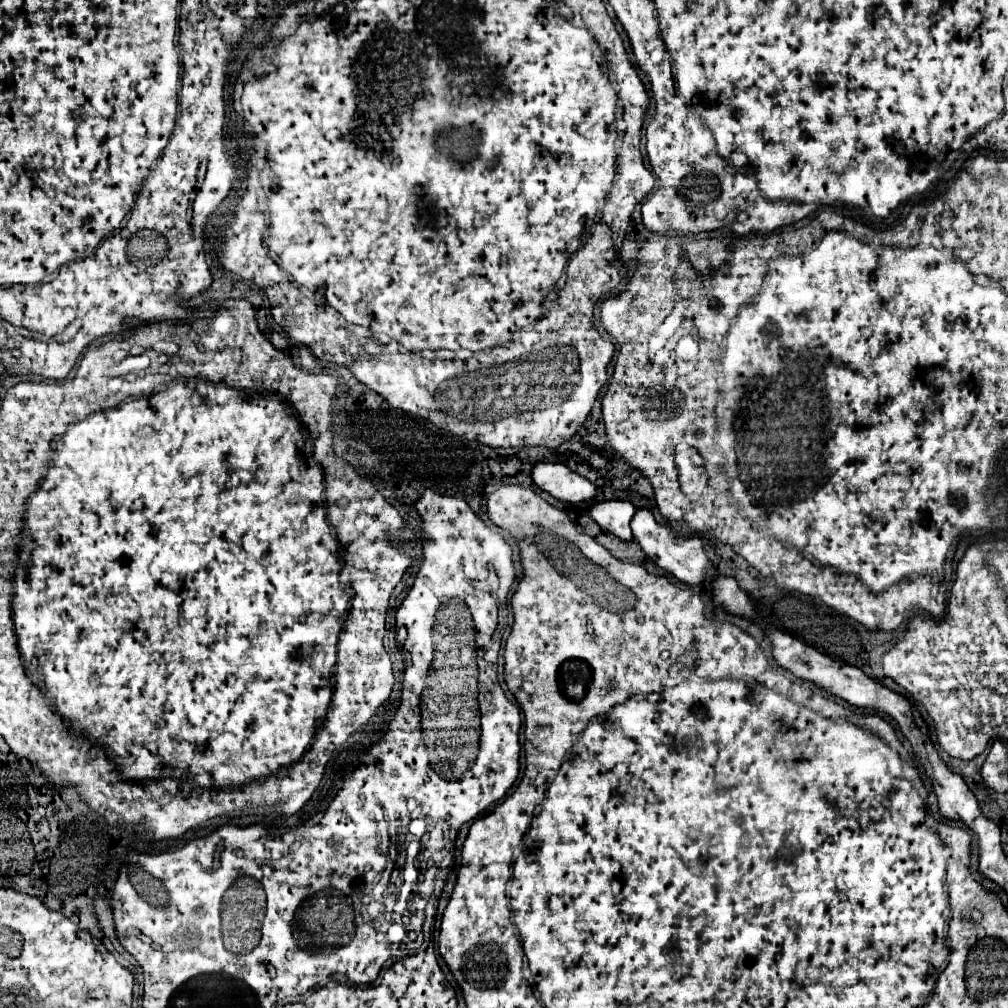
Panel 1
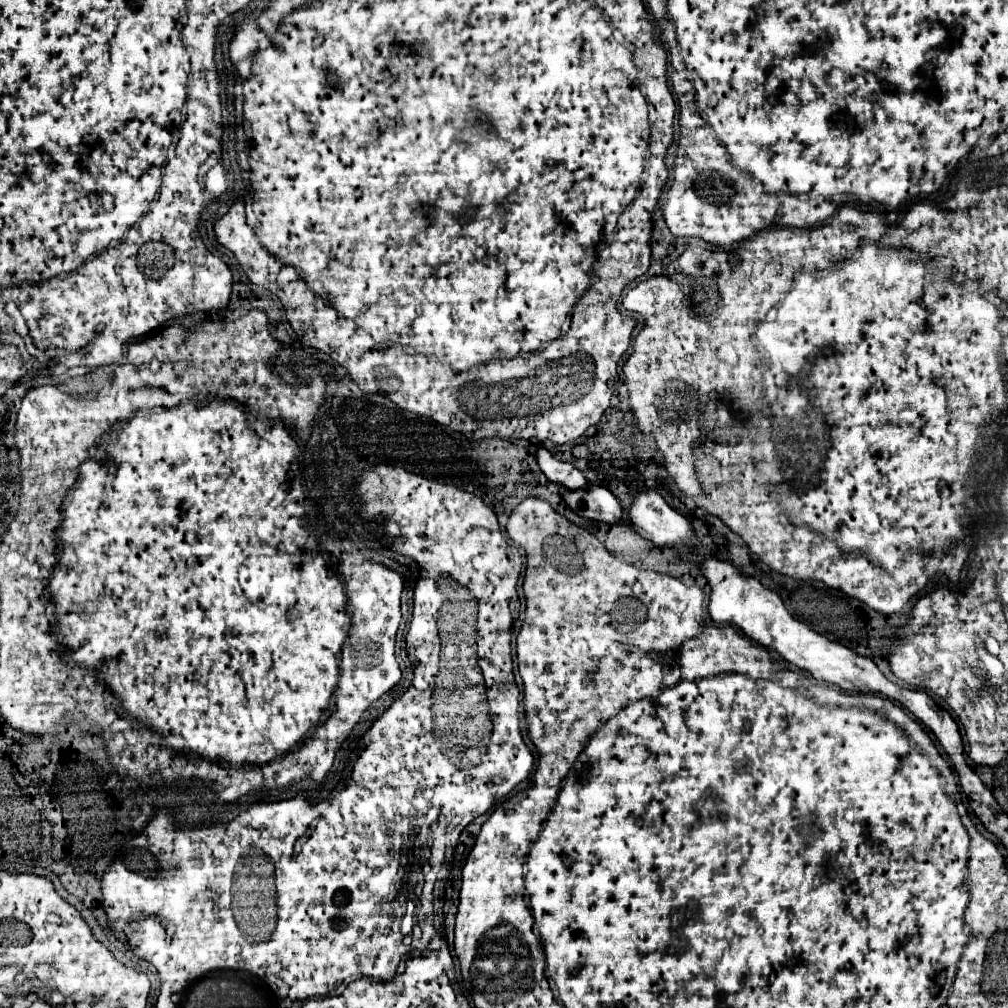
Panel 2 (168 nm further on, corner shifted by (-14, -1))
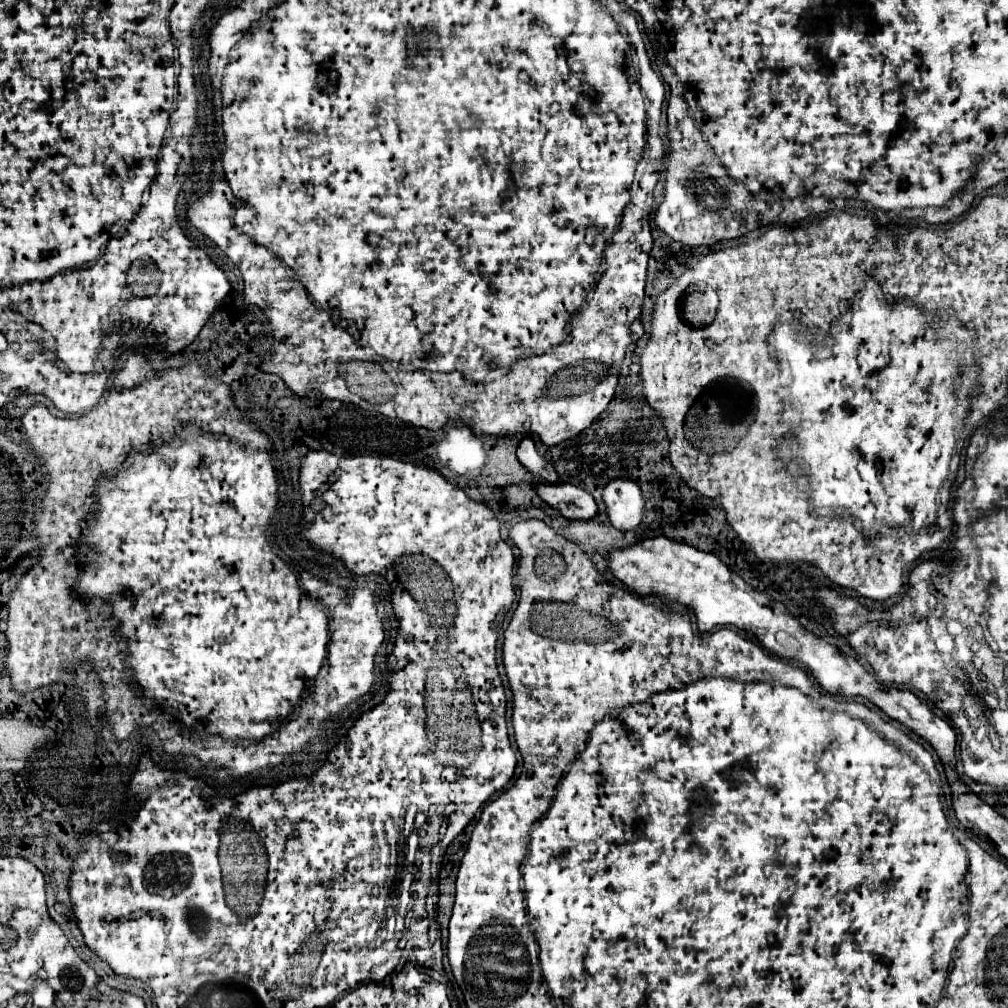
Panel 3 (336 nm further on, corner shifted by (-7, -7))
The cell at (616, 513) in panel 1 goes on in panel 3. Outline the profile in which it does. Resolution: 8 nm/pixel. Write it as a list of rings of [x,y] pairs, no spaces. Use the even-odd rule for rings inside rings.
[[[541,483],[537,485],[537,493],[553,509],[559,509],[565,519],[589,521],[597,515],[597,503],[583,487],[571,483]]]

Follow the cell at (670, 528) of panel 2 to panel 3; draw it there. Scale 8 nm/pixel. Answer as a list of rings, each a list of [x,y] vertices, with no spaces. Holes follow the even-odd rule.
[[[615,479],[603,489],[609,521],[619,531],[635,531],[645,517],[645,499],[635,481]]]

